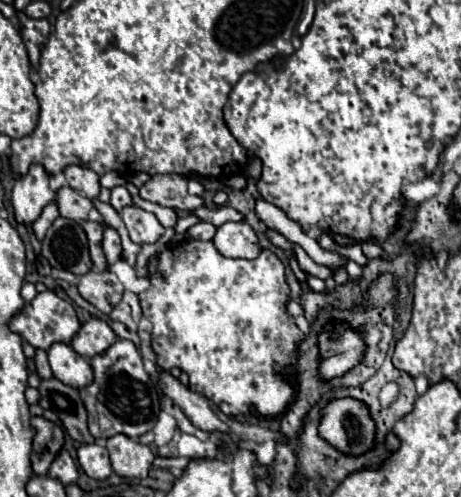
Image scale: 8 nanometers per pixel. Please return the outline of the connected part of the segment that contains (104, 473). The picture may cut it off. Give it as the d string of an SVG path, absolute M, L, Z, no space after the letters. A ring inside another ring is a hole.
M98 443L82 445L78 449L78 463L86 471L86 475L92 477L92 479L104 481L106 477L112 475L112 465L110 465L110 459L108 459L108 451Z

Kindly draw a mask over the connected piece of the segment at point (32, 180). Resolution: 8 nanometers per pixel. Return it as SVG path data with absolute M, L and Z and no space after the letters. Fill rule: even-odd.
M32 165L28 175L16 179L12 189L14 217L22 225L32 225L46 203L52 203L56 193L48 187L48 173L42 165Z

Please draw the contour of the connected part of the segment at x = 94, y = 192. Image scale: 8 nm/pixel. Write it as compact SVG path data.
M72 165L72 167L66 167L64 175L66 175L66 181L68 181L68 185L72 189L80 191L88 199L96 199L98 197L98 193L100 193L100 177L94 171L90 171L86 167Z

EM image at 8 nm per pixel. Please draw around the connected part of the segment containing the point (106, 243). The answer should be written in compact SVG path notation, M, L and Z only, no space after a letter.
M104 227L104 239L102 239L102 249L106 253L108 265L112 265L116 259L120 259L122 247L120 247L120 235L112 227Z

